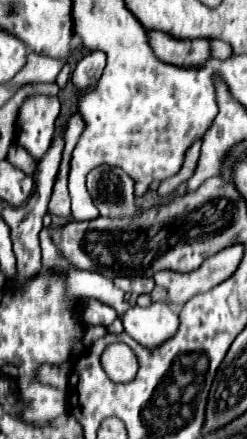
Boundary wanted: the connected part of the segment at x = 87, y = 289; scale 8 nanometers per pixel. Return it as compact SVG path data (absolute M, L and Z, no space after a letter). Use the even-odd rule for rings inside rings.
M68 270L68 272L70 272L68 276L70 294L78 298L96 298L100 302L106 302L118 312L118 316L136 306L136 302L124 300L124 292L114 286L112 278L88 270Z

